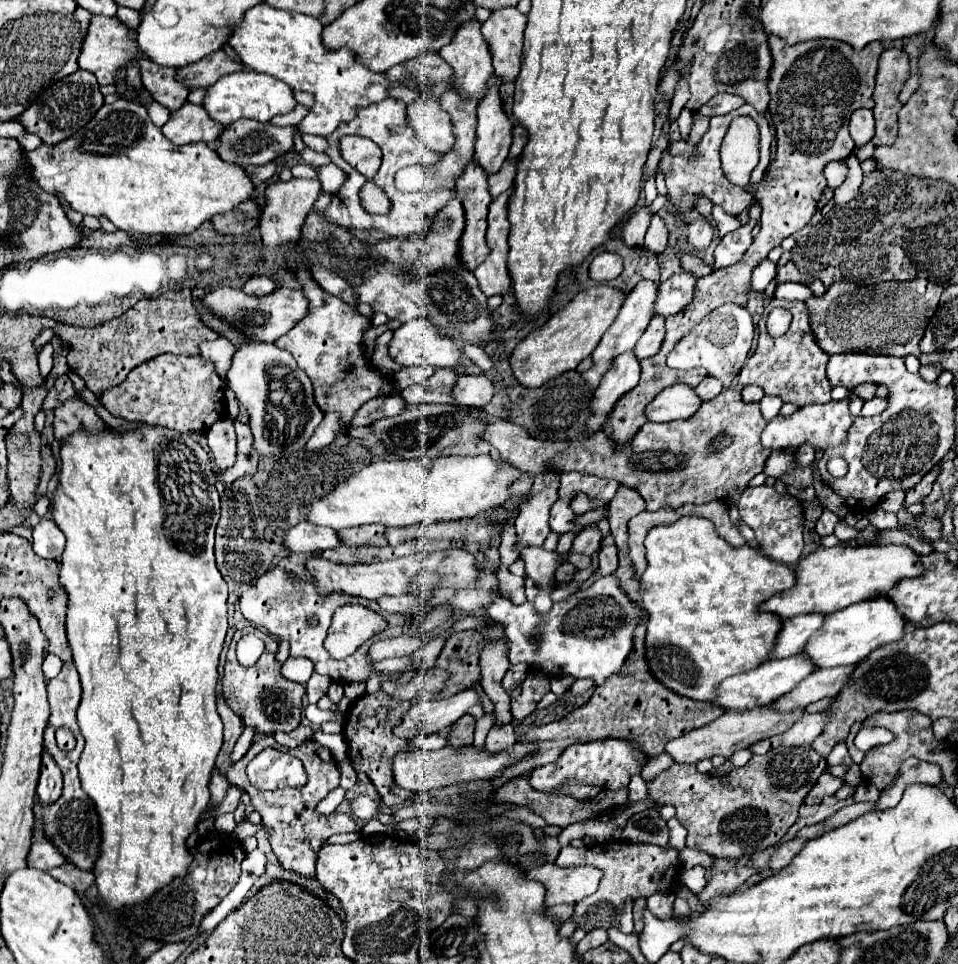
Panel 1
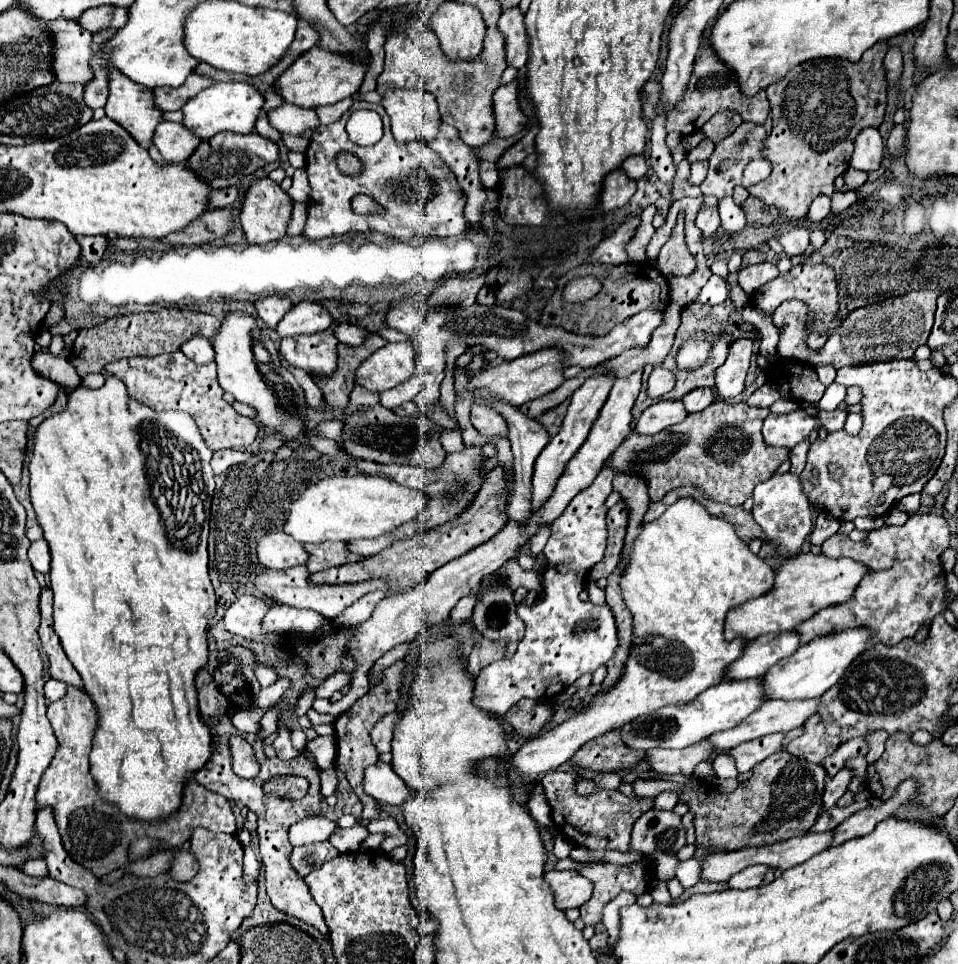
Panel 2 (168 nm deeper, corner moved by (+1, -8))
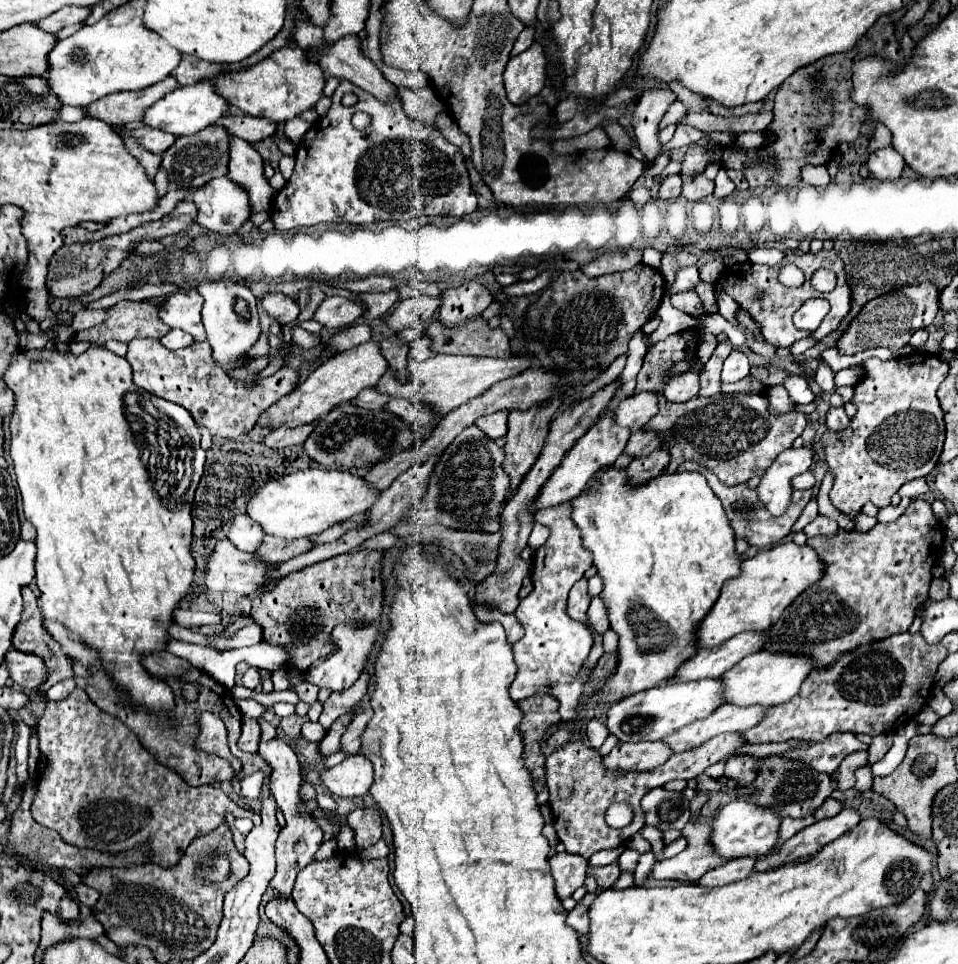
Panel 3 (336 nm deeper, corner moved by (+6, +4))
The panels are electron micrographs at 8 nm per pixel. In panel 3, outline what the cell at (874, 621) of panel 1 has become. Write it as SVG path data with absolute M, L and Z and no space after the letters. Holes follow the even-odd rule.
M761 650L757 654L751 654L743 658L731 672L725 672L721 676L725 690L725 702L737 704L737 706L751 706L751 704L767 704L767 706L777 706L793 696L799 694L801 684L813 670L815 660L805 654L791 654L791 652L771 652L771 650Z

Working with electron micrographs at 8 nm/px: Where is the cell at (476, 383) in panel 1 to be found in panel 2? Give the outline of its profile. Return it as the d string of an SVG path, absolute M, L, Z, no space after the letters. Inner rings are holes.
M472 404L472 414L470 414L472 426L482 434L482 436L508 436L508 424L506 420L492 408L488 406L480 406L480 404Z

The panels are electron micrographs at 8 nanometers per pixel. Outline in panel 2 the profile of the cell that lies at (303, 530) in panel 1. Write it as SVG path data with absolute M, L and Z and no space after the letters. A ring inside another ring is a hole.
M270 532L258 540L256 546L258 562L266 568L290 568L298 564L306 564L308 554L300 542L284 532Z

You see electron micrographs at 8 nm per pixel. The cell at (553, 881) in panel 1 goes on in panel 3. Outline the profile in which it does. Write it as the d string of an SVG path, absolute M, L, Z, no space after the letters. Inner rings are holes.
M559 852L549 858L549 866L555 878L555 892L559 900L569 898L577 888L583 886L587 876L587 860L583 860L581 856Z

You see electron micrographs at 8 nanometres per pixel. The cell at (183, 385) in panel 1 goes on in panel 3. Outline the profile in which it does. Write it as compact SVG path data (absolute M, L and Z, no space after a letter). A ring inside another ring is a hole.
M137 338L129 342L125 358L133 368L133 382L137 388L185 406L199 426L207 428L211 436L223 440L237 440L239 436L245 436L271 404L295 388L299 378L295 370L281 368L271 378L257 380L255 386L249 386L251 380L235 382L227 376L227 372L223 372L223 368L217 368L215 360L211 360L211 346L207 342L169 350L159 340Z

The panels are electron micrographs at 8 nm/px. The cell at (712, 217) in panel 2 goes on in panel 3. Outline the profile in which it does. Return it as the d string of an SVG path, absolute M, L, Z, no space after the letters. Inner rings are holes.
M703 174L689 180L689 182L683 182L683 198L691 200L691 202L697 202L697 200L703 200L707 196L713 194L713 180L707 180Z

